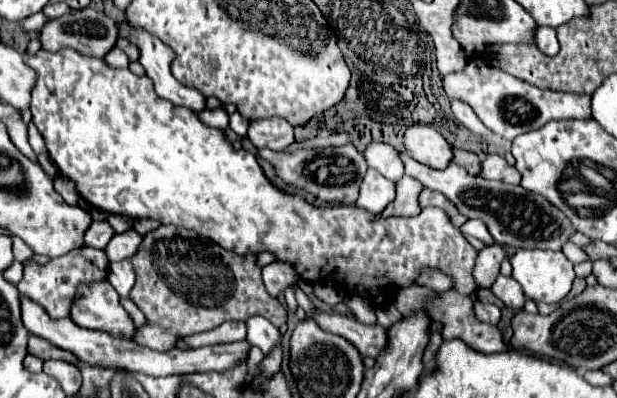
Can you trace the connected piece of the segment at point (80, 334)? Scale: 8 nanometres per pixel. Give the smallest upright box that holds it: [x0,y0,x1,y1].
[20,296,250,376]

